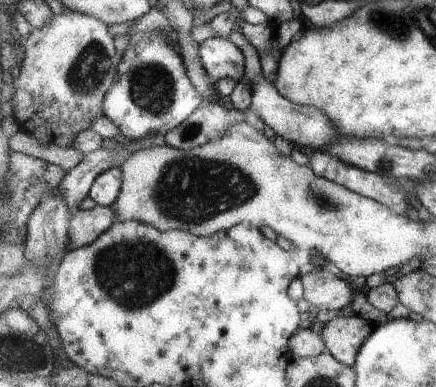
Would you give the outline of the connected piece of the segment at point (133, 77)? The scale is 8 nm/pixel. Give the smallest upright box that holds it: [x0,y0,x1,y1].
[103,31,203,141]

